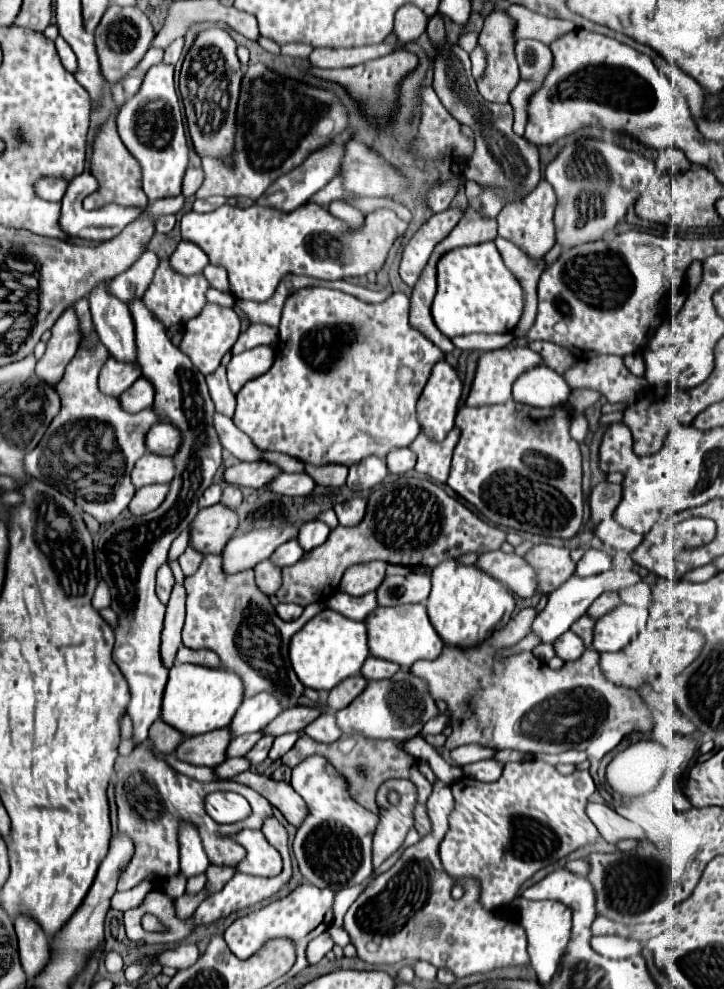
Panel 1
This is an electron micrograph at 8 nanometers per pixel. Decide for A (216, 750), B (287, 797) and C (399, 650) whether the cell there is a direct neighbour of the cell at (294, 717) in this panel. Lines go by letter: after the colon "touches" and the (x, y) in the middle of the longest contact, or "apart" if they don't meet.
A: apart
B: apart
C: apart

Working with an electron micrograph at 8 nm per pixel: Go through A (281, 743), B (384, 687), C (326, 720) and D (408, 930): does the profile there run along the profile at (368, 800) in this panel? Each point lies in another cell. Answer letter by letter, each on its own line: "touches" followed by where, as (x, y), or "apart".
A: touches (292, 746)
B: touches (369, 737)
C: touches (319, 741)
D: touches (426, 813)

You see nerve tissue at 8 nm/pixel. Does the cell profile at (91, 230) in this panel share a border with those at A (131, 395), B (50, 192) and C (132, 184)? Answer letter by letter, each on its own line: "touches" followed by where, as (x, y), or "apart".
A: apart
B: touches (65, 191)
C: touches (106, 204)

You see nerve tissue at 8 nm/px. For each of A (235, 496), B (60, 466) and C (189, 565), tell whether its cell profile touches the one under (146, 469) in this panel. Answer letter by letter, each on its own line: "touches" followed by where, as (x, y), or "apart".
A: apart
B: touches (132, 468)
C: apart

